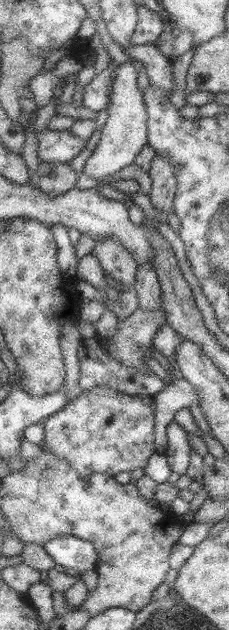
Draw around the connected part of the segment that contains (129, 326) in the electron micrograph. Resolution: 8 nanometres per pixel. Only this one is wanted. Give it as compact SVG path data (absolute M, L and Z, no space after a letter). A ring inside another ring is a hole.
M161 306L153 311L142 310L138 307L126 320L117 324L114 332L107 336L97 335L105 344L107 355L120 361L126 368L134 368L140 374L150 374L142 358L152 355L150 342L154 339L156 331L167 320L167 312Z

